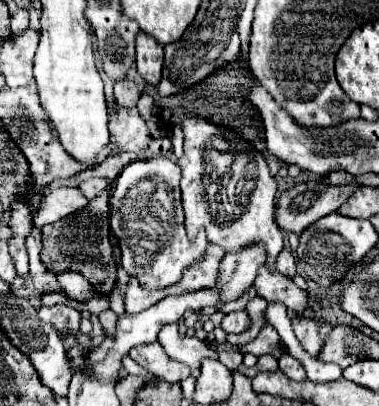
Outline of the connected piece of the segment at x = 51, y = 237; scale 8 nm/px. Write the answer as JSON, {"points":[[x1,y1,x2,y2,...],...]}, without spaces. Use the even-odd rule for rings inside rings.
{"points":[[103,192,89,202,87,208,65,216,53,224,45,224,41,228,41,262,43,266,53,272,61,274,63,270,75,270,83,274,93,290,99,296,109,296,115,286,115,262,113,250,109,242,109,194]]}

